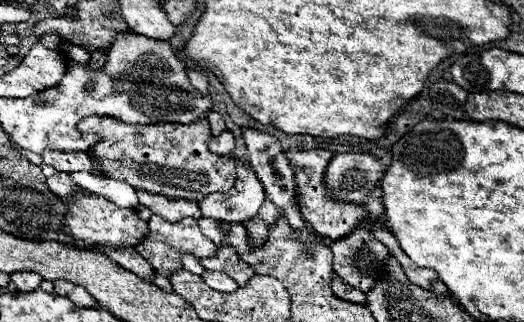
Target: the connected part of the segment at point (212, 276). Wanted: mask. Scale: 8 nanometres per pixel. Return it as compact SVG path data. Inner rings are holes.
M204 272L202 278L210 288L220 290L220 292L234 292L238 288L238 284L224 272Z

